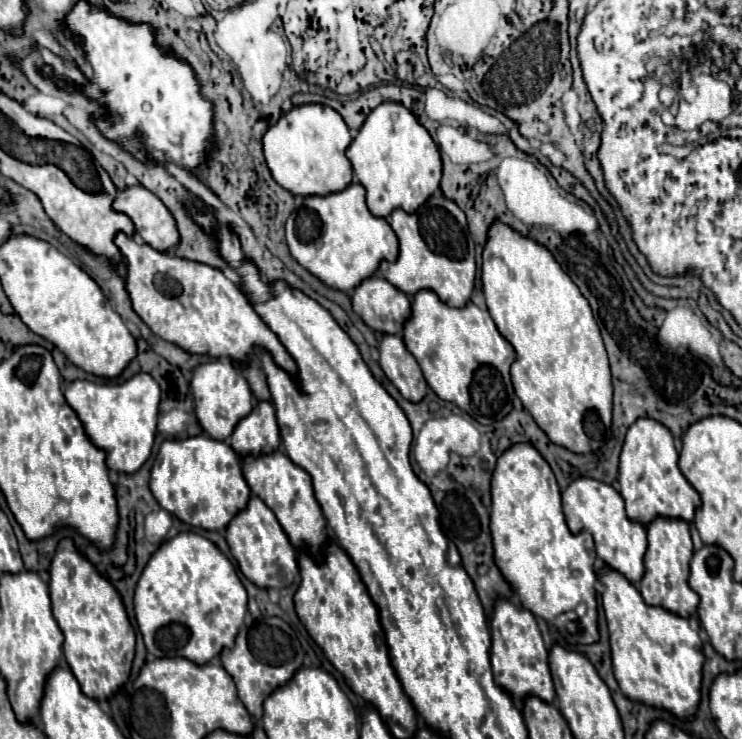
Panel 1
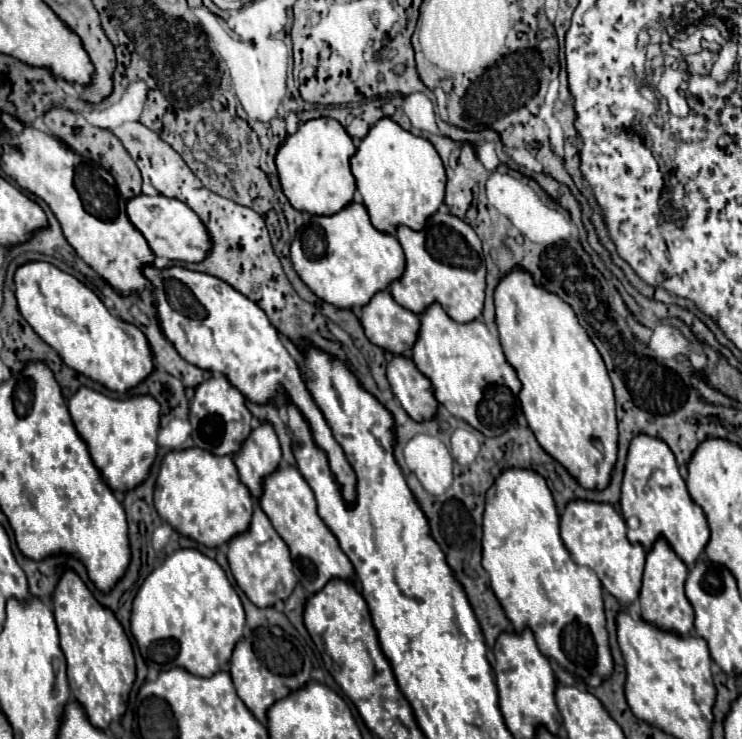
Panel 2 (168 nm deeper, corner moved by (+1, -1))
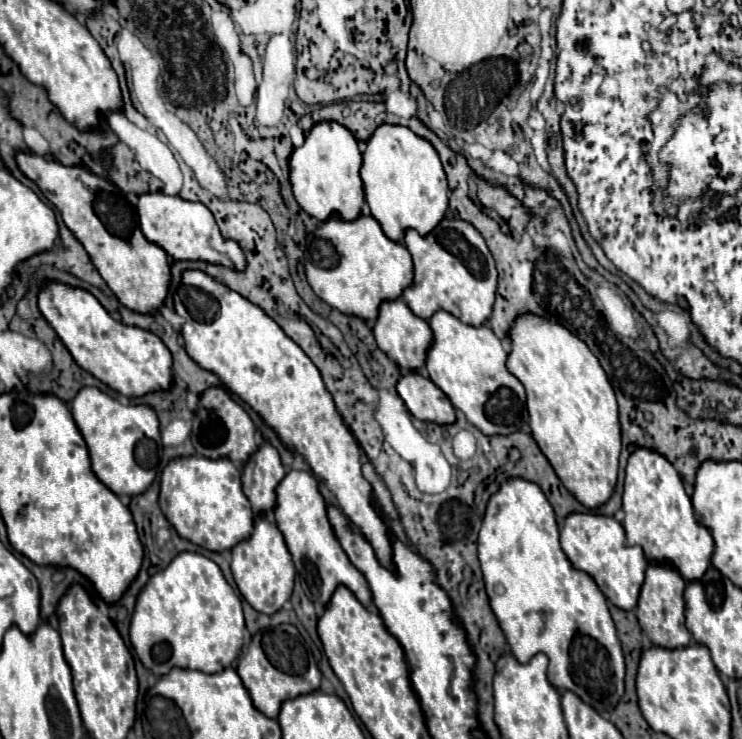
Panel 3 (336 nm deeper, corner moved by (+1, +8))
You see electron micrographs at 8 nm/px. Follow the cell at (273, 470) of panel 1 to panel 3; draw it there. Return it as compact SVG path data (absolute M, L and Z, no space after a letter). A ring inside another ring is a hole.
M291 470L285 474L285 478L279 482L277 490L277 502L275 502L275 522L277 528L285 536L285 544L293 556L295 568L301 578L301 586L307 594L307 598L317 606L317 612L327 606L333 590L343 584L347 586L365 606L371 604L371 592L367 586L365 576L349 562L345 550L337 542L333 528L327 520L327 510L325 510L325 498L319 492L319 482L315 474L311 472L301 472L301 470Z

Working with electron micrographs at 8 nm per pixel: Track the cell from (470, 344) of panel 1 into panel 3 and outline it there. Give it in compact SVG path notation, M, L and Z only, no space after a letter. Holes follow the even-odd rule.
M437 310L429 318L429 326L433 330L433 344L427 350L425 368L429 378L447 394L451 404L487 436L521 430L525 416L525 388L507 370L507 352L493 330L487 324L463 324L445 310Z

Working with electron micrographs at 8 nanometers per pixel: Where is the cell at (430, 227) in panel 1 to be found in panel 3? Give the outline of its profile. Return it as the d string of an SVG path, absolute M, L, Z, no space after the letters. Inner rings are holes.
M447 214L427 236L407 230L403 242L413 256L415 276L401 298L419 318L429 320L429 314L437 310L447 310L471 326L481 326L489 318L497 288L497 270L483 236L473 224Z

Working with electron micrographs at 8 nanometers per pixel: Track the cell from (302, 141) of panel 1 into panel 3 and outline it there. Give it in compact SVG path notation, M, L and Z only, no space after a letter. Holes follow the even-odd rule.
M317 122L307 134L303 146L295 148L289 156L289 180L297 204L317 220L329 218L337 212L345 220L357 218L363 206L363 182L359 176L361 152L357 138L339 122Z

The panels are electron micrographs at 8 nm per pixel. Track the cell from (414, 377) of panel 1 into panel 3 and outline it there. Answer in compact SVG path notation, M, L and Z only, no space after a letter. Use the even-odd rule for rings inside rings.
M409 372L401 376L397 382L397 392L417 420L437 424L455 422L455 408L451 406L449 398L445 398L445 392L421 372Z

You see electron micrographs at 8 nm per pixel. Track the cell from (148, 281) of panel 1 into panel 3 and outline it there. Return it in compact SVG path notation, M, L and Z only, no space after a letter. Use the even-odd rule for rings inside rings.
M187 270L183 276L187 280L187 288L175 290L173 306L175 306L175 312L185 318L185 322L181 326L181 336L185 340L187 354L199 366L205 366L205 370L213 370L233 394L237 394L243 402L247 402L279 434L283 444L297 450L305 458L305 462L311 466L313 474L319 476L323 486L337 498L339 508L345 512L345 516L351 520L351 524L369 540L379 562L387 568L393 568L393 564L391 564L391 538L387 534L387 524L373 510L373 488L363 478L355 436L343 424L343 418L337 412L337 408L333 406L333 398L327 392L315 364L281 330L281 326L277 326L277 322L273 318L269 318L257 304L249 302L245 296L237 294L235 290L229 290L229 286L217 282L215 278L211 278L209 274L205 274L201 270Z

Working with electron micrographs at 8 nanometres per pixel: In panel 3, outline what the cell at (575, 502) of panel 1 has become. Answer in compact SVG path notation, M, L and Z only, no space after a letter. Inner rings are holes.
M591 512L569 514L561 530L561 546L575 568L593 576L599 590L611 600L611 604L623 610L633 610L637 606L639 590L647 568L647 558L641 546L625 544L625 530L621 522L615 520L615 516L603 516Z

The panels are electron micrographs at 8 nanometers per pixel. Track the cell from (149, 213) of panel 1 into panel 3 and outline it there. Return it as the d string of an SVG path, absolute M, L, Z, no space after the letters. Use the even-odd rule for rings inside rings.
M147 192L139 196L137 202L139 226L145 238L161 246L175 260L203 260L223 266L233 266L235 270L245 268L245 256L233 240L221 238L219 226L207 206L201 202L189 202L179 196L167 196L163 192Z

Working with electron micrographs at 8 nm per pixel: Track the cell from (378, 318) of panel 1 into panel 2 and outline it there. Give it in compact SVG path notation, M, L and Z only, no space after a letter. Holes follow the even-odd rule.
M379 291L361 311L367 339L393 355L405 355L417 341L419 315L395 303L389 291Z

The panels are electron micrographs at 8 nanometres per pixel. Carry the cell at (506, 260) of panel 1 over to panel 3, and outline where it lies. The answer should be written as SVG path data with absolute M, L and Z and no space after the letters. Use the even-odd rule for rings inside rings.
M533 312L517 316L511 324L509 338L511 338L511 352L507 358L507 368L525 386L529 426L535 442L551 462L555 474L561 478L561 482L579 502L583 502L587 508L601 506L603 502L609 500L615 488L619 454L621 454L617 400L605 370L601 368L591 348L579 336L575 336L569 328L547 320L545 316L537 316Z

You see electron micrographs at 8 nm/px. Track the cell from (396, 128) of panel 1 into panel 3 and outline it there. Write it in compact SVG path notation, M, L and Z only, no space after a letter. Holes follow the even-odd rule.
M381 124L373 132L373 136L367 142L367 150L363 152L363 164L361 164L361 180L365 190L365 200L369 204L371 216L381 224L387 238L399 242L405 236L407 228L417 230L419 234L429 234L433 226L445 216L447 210L447 178L439 160L437 150L431 146L429 140L417 136L407 126L395 126L395 124Z

